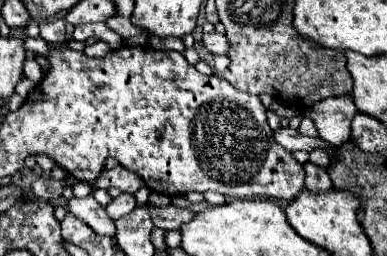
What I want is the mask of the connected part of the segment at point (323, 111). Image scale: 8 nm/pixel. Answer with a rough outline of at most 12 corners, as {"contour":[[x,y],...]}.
{"contour":[[351,95],[323,99],[309,109],[319,137],[339,147],[357,113]]}

